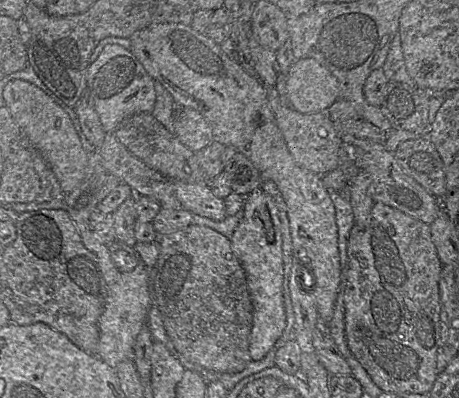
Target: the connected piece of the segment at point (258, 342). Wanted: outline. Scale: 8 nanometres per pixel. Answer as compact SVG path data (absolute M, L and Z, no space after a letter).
M261 186L245 197L243 210L244 217L234 231L231 245L247 277L254 309L249 352L252 361L258 361L275 346L286 327L283 303L283 238L278 208Z

